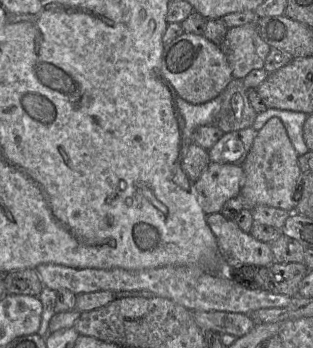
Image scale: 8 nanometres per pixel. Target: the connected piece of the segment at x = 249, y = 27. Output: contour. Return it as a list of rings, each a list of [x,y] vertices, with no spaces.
[[[254,23],[229,28],[219,45],[231,66],[233,78],[243,79],[252,70],[263,69],[271,47],[260,37]]]

